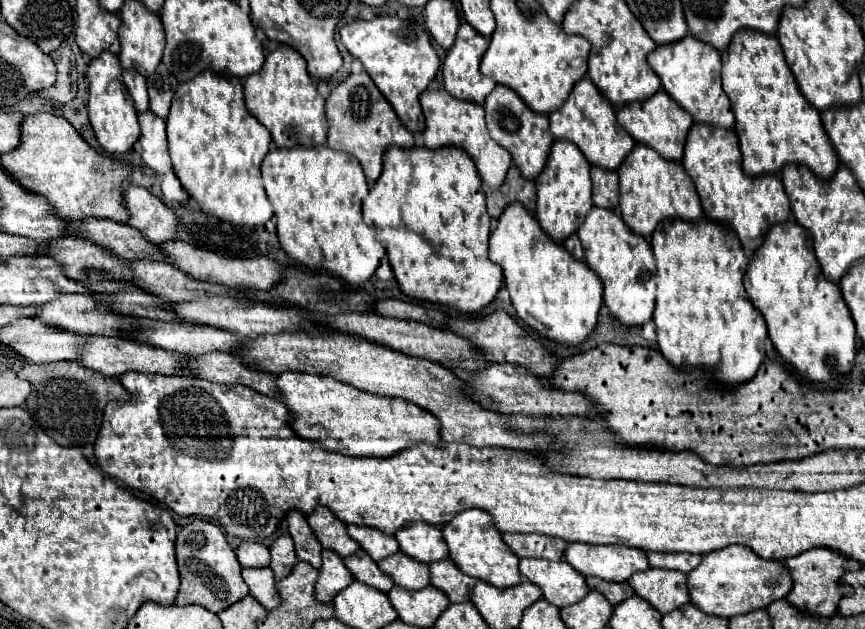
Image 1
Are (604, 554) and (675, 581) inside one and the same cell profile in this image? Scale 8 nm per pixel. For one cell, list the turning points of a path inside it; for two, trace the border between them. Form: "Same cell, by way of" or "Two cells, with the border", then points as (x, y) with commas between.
Two cells, with the border (628, 582), (630, 580), (630, 577), (634, 575), (634, 573), (645, 571), (646, 569), (650, 568)

